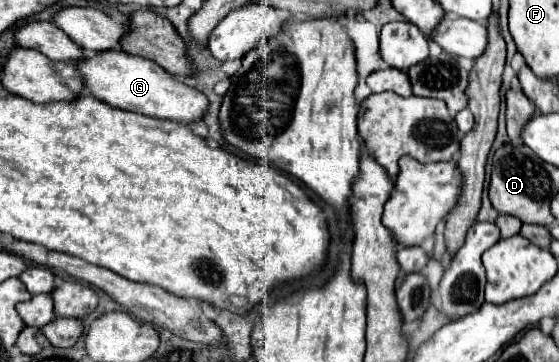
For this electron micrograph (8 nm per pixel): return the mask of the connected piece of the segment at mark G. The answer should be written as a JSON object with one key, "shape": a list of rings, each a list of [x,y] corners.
{"shape":[[[107,50],[93,58],[85,58],[85,62],[77,62],[77,66],[81,68],[81,74],[85,74],[87,92],[121,110],[145,114],[159,120],[191,124],[203,120],[209,108],[209,100],[205,94],[141,56],[129,56],[121,50]]]}

